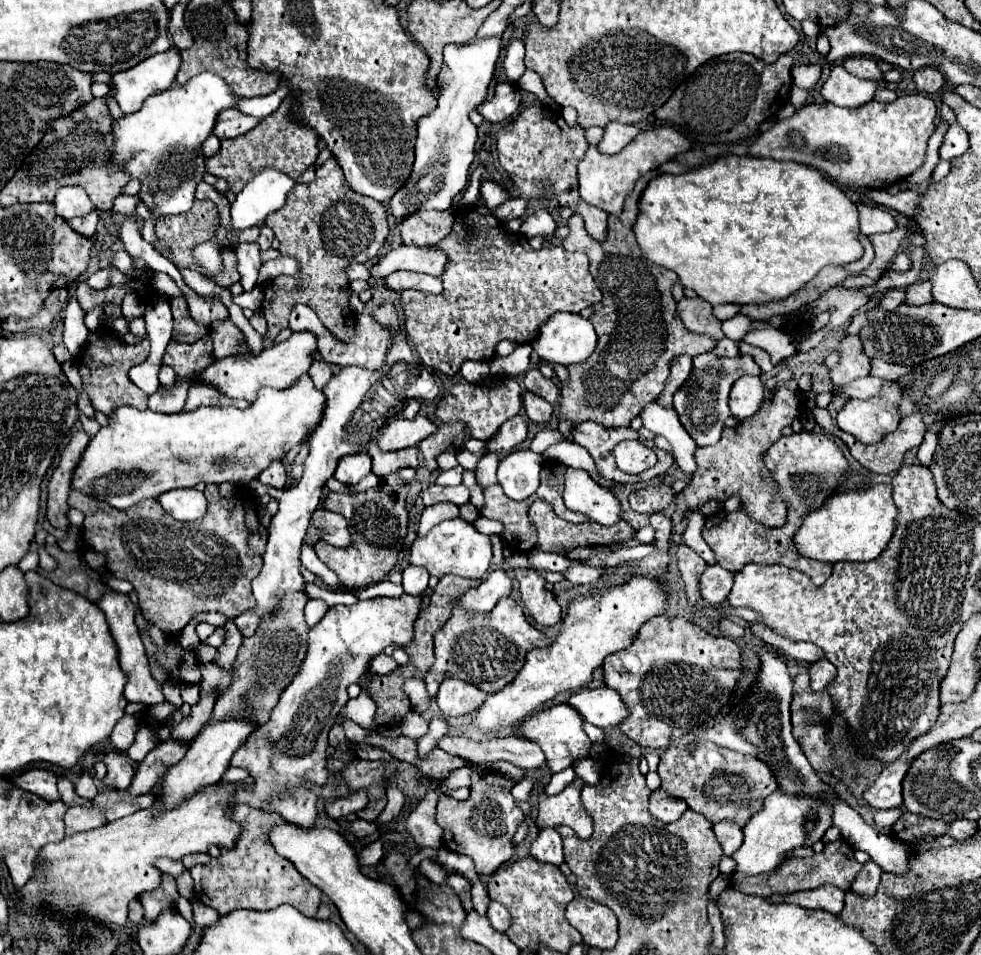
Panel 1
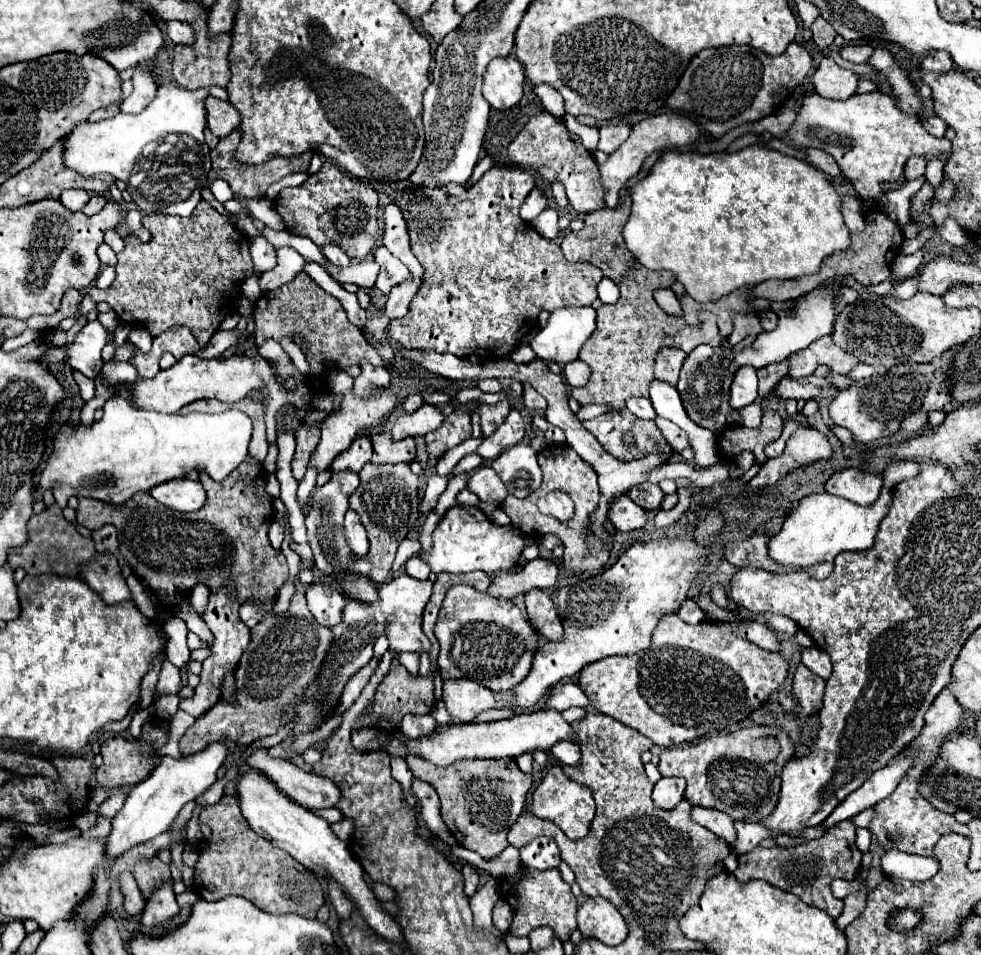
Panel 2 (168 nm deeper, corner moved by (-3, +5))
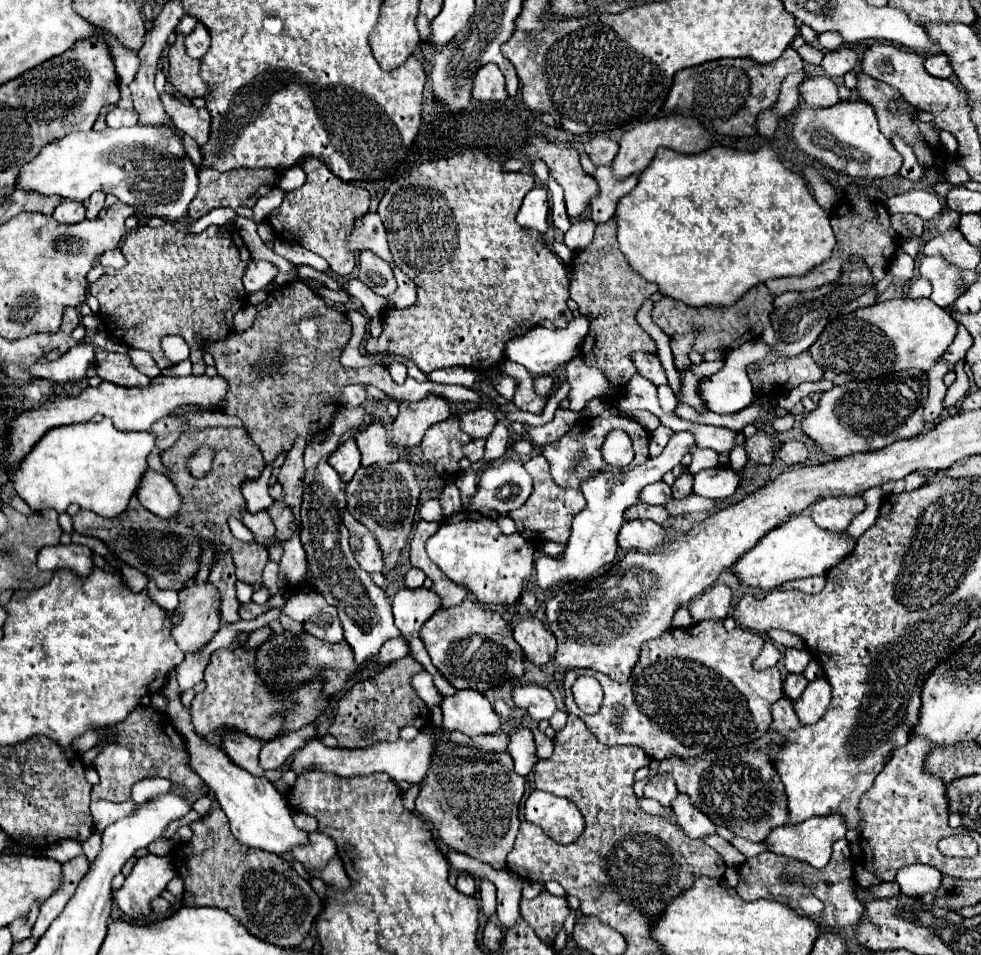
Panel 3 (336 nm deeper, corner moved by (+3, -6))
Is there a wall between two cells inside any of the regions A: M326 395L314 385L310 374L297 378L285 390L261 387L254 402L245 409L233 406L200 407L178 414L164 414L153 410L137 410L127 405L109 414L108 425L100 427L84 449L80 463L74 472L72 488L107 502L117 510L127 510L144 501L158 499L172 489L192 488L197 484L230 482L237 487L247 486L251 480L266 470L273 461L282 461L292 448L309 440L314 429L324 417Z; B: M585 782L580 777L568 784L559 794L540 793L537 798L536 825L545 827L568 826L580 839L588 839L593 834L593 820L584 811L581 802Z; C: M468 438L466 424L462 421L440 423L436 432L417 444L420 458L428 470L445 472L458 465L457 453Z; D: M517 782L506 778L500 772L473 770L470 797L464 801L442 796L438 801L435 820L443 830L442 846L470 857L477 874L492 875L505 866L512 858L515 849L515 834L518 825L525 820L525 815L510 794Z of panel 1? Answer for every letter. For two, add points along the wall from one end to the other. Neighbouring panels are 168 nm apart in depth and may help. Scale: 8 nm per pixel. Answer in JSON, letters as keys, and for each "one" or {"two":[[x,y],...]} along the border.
{"A":"one","B":"one","C":{"two":[[457,452],[443,451],[436,459],[436,472]]},"D":"one"}

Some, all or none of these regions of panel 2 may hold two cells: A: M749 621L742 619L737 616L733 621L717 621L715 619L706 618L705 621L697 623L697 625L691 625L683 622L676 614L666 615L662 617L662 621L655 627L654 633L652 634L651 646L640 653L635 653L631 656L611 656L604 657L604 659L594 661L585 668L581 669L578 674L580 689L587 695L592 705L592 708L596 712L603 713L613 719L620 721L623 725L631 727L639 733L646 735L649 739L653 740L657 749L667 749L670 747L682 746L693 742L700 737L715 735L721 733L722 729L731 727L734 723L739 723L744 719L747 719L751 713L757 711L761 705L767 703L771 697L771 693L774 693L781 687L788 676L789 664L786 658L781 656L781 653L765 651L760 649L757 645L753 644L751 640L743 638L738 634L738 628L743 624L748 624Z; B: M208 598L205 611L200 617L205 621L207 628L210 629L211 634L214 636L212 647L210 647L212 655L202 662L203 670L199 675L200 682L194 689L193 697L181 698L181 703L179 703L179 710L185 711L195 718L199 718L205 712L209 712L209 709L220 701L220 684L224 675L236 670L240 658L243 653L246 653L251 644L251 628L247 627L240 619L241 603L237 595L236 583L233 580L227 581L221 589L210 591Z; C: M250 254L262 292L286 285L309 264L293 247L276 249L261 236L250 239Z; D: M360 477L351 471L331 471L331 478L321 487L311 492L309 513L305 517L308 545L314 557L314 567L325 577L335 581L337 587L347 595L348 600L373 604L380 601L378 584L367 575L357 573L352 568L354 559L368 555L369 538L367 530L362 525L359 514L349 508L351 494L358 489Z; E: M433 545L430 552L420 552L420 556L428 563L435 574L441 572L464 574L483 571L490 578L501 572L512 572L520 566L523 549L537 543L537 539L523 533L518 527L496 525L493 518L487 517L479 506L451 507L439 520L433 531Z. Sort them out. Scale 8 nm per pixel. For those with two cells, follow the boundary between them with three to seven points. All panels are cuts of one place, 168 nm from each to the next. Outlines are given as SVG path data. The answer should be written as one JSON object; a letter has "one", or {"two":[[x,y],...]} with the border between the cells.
{"A":"one","B":"one","C":{"two":[[276,249],[276,263],[258,278]]},"D":{"two":[[349,508],[344,515],[343,531],[348,545],[355,556]]},"E":"one"}

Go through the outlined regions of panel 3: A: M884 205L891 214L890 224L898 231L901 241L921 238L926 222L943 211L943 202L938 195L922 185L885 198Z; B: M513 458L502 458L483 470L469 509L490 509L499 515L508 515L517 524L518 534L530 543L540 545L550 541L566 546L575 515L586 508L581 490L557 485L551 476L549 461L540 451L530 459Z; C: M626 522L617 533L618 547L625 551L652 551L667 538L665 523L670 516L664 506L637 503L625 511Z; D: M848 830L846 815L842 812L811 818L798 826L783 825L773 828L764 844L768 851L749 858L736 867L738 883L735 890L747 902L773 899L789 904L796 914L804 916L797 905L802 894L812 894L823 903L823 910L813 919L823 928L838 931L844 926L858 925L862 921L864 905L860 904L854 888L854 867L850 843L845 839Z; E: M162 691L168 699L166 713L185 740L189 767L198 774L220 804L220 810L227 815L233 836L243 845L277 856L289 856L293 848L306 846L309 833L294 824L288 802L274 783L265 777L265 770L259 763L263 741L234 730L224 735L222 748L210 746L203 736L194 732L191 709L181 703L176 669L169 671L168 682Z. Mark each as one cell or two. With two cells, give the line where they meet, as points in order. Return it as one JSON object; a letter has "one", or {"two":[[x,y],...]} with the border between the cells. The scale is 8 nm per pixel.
{"A":{"two":[[891,214],[893,212],[911,212],[916,213],[926,221]]},"B":{"two":[[525,460],[523,465],[532,480],[532,491],[524,503],[508,514]]},"C":{"two":[[626,520],[647,518],[664,525]]},"D":{"two":[[844,838],[841,837],[831,847],[828,861],[819,868],[805,861],[768,851]]},"E":{"two":[[222,748],[238,766],[254,775],[264,777]]}}

